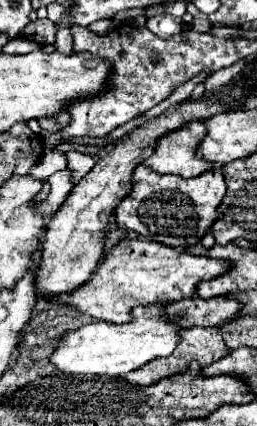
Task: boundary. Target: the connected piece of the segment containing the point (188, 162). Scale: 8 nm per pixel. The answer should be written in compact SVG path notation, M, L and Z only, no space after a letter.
M190 122L184 128L164 136L152 158L146 164L162 174L178 174L182 178L196 178L212 168L222 168L222 164L212 164L208 160L196 158L196 150L206 136L206 126L202 122Z

